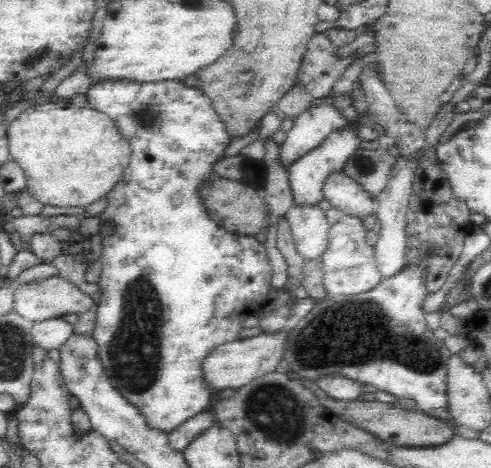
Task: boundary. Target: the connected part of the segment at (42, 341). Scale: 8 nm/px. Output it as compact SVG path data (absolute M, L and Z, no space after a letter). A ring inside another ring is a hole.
M62 315L33 321L31 333L34 343L50 350L62 344L74 333L74 329L72 322L68 322Z

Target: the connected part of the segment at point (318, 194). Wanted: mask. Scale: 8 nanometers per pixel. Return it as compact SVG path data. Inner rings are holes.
M349 130L336 132L330 138L326 138L320 146L309 150L306 154L300 156L300 158L286 165L287 185L293 207L316 205L323 198L321 180L324 178L324 175L332 169L342 169L343 162L358 148L360 140L360 138L356 138Z

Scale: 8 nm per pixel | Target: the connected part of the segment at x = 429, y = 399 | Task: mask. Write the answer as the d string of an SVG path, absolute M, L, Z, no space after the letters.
M404 268L400 274L382 279L376 288L368 292L347 298L327 294L303 318L292 321L285 312L272 312L268 316L260 316L257 326L262 334L280 334L287 330L281 344L280 359L288 365L290 375L315 382L324 376L338 375L361 385L372 384L378 391L384 390L397 398L415 400L420 412L451 423L445 412L445 364L451 354L444 341L434 336L424 320L420 306L424 295L419 270Z

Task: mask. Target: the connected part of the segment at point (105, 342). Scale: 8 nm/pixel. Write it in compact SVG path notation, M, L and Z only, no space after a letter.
M122 80L120 84L100 82L100 84L90 87L86 94L90 107L108 114L108 117L112 118L116 126L118 126L120 134L128 140L131 146L128 166L116 186L105 194L104 210L98 214L98 232L103 247L99 256L102 268L100 268L100 277L97 281L98 288L100 288L100 302L98 303L98 312L95 316L95 325L91 334L98 343L99 357L104 372L109 376L113 387L136 408L146 428L167 435L207 407L212 390L209 390L209 386L204 384L201 379L200 359L208 352L208 349L214 348L214 346L222 344L224 341L237 338L237 332L241 328L241 322L236 320L237 316L246 313L250 314L250 310L258 308L266 300L266 295L271 289L270 279L274 272L274 265L266 252L265 245L258 242L254 234L228 233L226 228L222 228L206 214L197 199L196 193L193 192L198 181L216 177L215 174L209 174L207 170L210 168L210 164L221 158L224 149L230 142L225 138L220 119L212 111L208 99L204 98L194 87L188 87L178 80L160 81L154 82L154 84L148 84L148 82L140 84L140 82L128 82L127 80Z

